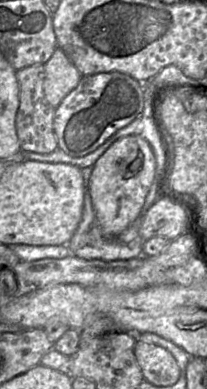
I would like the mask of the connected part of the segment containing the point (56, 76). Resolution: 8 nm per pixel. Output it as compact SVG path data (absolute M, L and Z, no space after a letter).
M59 47L44 64L43 90L49 104L56 108L83 77L67 54Z

